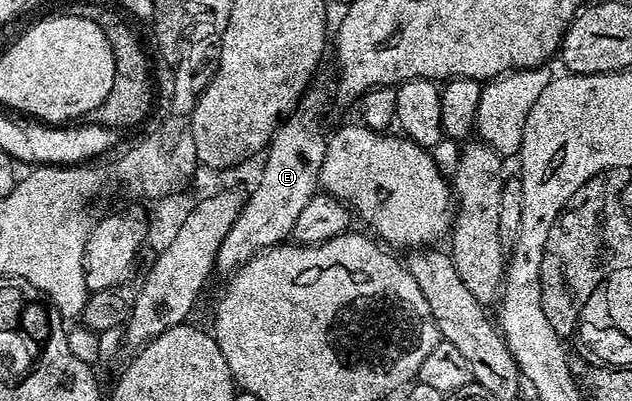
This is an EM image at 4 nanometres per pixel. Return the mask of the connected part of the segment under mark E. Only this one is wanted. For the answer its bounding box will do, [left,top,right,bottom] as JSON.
[215,86,328,274]

